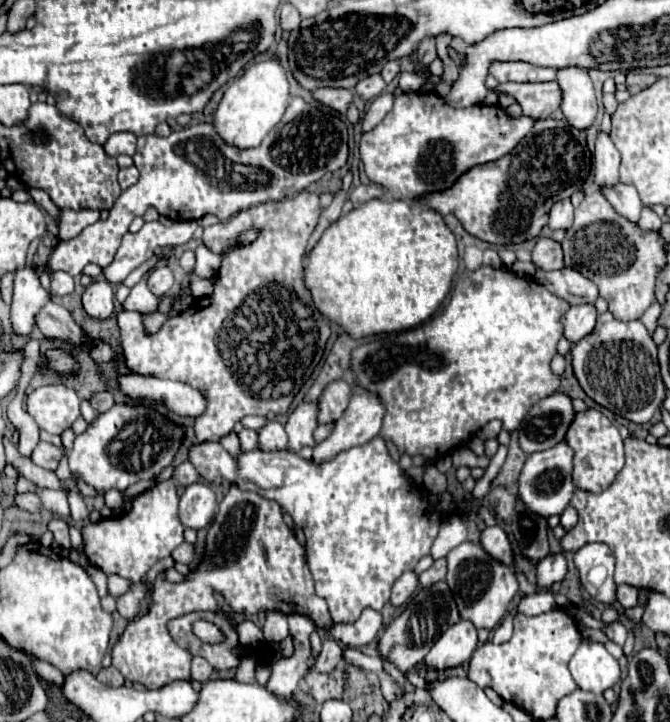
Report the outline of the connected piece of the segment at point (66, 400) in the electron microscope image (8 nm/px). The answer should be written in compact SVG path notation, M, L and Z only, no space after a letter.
M41 386L27 396L27 412L39 428L57 436L81 416L79 404L79 396L65 386Z

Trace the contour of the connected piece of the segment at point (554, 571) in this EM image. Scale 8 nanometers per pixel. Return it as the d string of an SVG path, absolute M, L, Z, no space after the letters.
M551 554L549 558L537 564L537 586L551 588L551 584L563 580L565 572L567 572L567 564L563 554Z

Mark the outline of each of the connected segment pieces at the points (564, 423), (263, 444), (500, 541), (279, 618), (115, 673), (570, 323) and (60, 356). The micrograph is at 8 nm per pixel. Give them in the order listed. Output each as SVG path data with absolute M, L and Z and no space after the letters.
M551 394L549 398L543 398L541 402L537 402L519 426L521 450L525 454L533 454L533 452L541 452L541 450L547 450L547 448L559 444L565 438L565 430L569 428L569 422L573 422L573 414L575 414L575 410L573 410L571 398L567 394Z
M267 422L259 430L259 448L267 452L285 450L287 448L287 434L279 422Z
M487 526L483 532L481 532L481 542L483 550L499 560L501 564L511 564L513 560L513 552L511 552L511 546L509 546L509 538L507 534L503 532L501 526Z
M277 612L267 614L263 632L265 632L265 640L273 640L273 642L285 640L287 634L289 634L289 630L287 630L287 616L277 614Z
M109 666L109 668L103 668L99 674L97 674L97 680L103 682L103 684L109 684L109 686L121 686L123 684L123 676L117 668Z
M581 304L581 306L571 306L563 316L561 316L561 324L563 324L563 336L575 344L579 342L583 336L587 336L597 322L597 310L593 304Z
M49 350L47 360L49 360L51 368L55 368L59 374L73 374L79 368L75 358L67 352L61 352L61 350Z

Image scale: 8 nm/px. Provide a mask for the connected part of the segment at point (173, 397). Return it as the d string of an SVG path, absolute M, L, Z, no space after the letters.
M125 374L117 378L119 390L133 402L139 404L141 400L153 400L167 406L167 410L179 416L197 416L205 410L205 396L191 386L185 386L175 380L161 380L155 376L141 376L141 374Z

